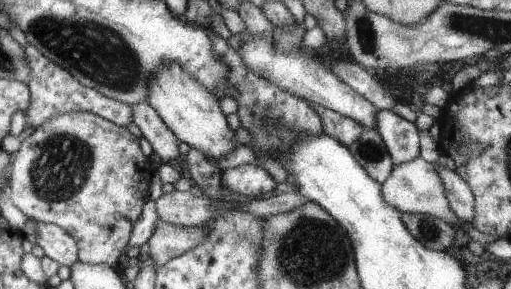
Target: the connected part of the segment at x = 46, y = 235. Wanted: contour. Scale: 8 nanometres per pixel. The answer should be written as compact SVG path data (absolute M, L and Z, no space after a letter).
M38 222L36 227L36 244L39 245L47 257L54 259L60 266L69 268L78 260L77 242L62 227L47 222Z

